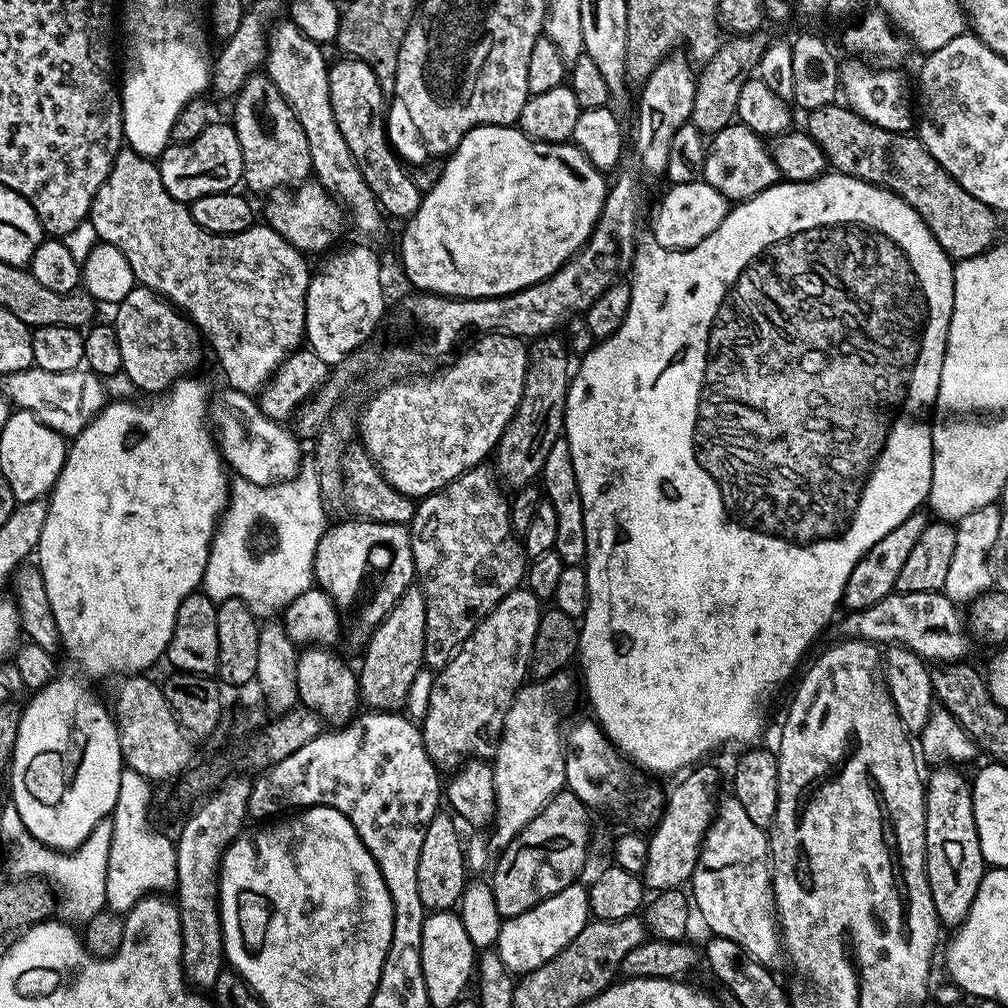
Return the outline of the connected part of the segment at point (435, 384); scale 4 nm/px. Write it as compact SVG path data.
M490 332L439 370L393 379L393 384L374 393L368 405L359 409L358 440L380 465L386 482L402 494L423 498L466 470L483 465L522 398L528 349L519 336Z

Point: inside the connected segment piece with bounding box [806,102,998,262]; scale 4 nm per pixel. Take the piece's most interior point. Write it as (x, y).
(899, 161)

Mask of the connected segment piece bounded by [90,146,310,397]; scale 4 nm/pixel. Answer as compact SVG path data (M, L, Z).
M127 146L121 147L119 154L114 158L112 169L106 178L106 182L101 186L94 198L90 221L103 243L116 246L126 256L126 261L130 262L130 269L133 270L137 285L144 285L150 291L164 297L165 300L175 305L181 313L187 314L191 323L205 337L208 335L208 340L212 343L213 350L216 351L216 360L220 363L220 368L224 371L225 378L228 379L226 381L227 387L238 390L247 396L255 397L267 386L268 381L275 376L280 363L305 343L306 296L310 279L310 271L308 272L309 257L296 249L286 238L282 238L282 234L278 234L264 222L257 223L255 226L242 230L233 236L223 236L222 234L202 230L202 226L198 226L198 222L194 222L191 207L187 203L176 201L163 188L162 175L159 174L155 159L139 156L135 150Z

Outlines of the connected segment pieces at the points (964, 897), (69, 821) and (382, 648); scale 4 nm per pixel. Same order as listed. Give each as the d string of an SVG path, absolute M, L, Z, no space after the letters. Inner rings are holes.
M936 766L932 773L927 773L924 789L924 809L926 810L926 850L924 865L926 878L930 886L930 898L934 898L936 917L945 929L955 930L970 914L974 898L982 886L986 865L982 858L982 846L978 842L978 826L974 822L974 802L972 801L972 781L959 772L956 766Z
M63 674L57 675L44 688L33 691L30 697L32 697L32 701L23 705L17 742L10 763L10 771L12 770L12 796L10 796L10 802L18 810L26 830L35 840L41 841L48 848L55 848L57 852L72 852L80 847L81 842L94 830L94 826L98 826L100 820L107 820L111 817L112 810L118 802L118 786L126 767L124 755L120 749L120 730L116 727L116 717L112 715L109 705L107 703L103 704L80 680L67 680Z
M407 588L365 644L368 645L364 648L364 661L360 668L358 664L359 699L378 712L400 712L416 684L416 675L425 667L426 598L423 588Z

